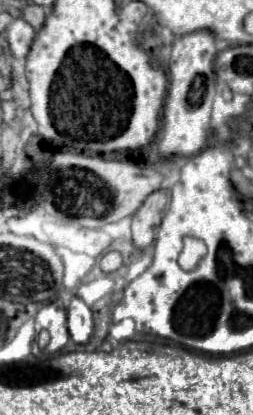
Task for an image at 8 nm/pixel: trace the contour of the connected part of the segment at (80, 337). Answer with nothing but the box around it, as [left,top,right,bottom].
[68,295,92,343]

